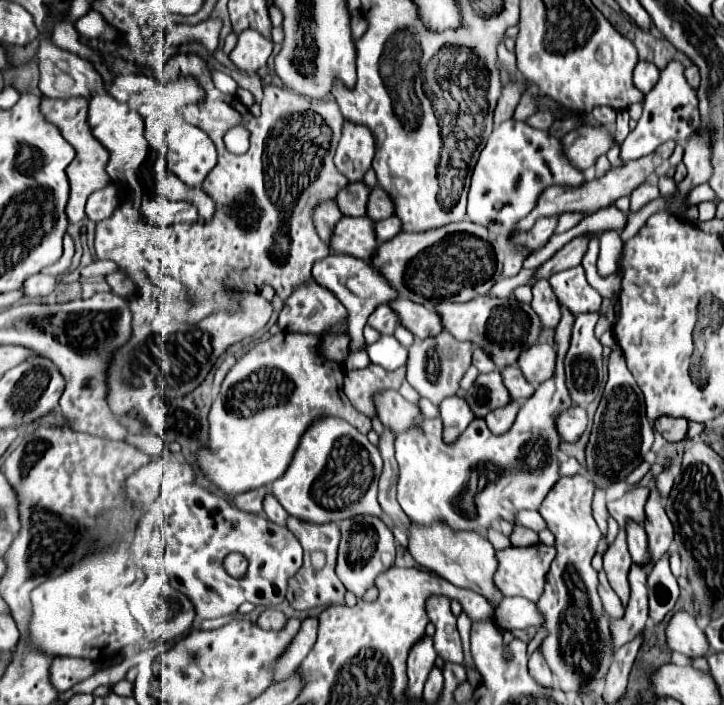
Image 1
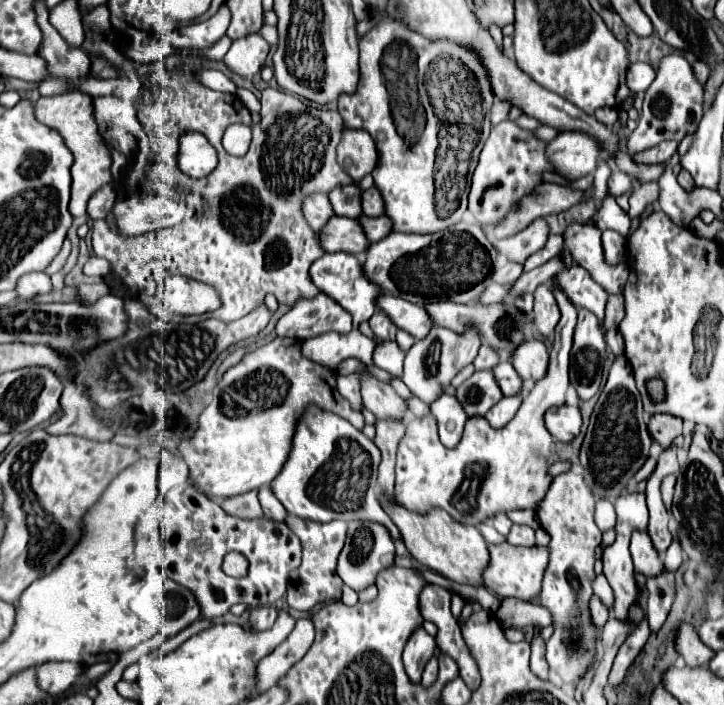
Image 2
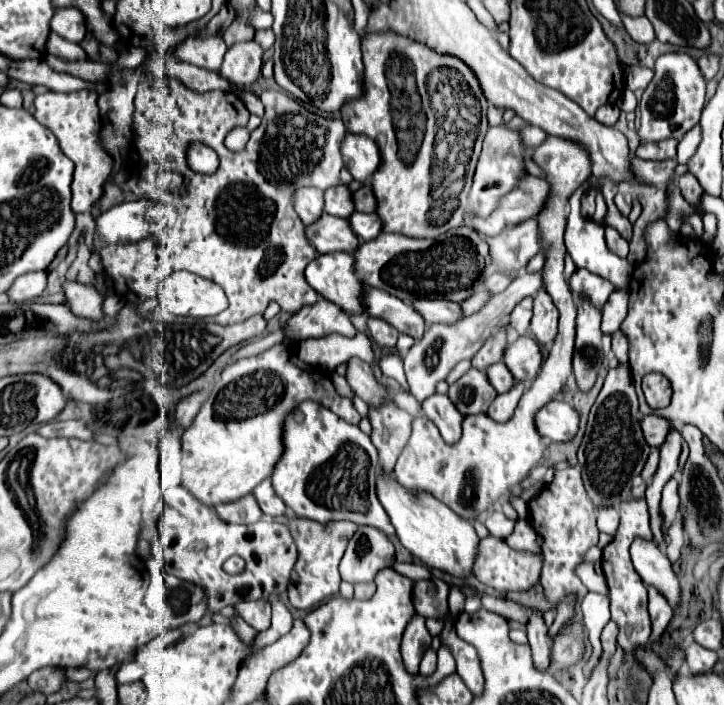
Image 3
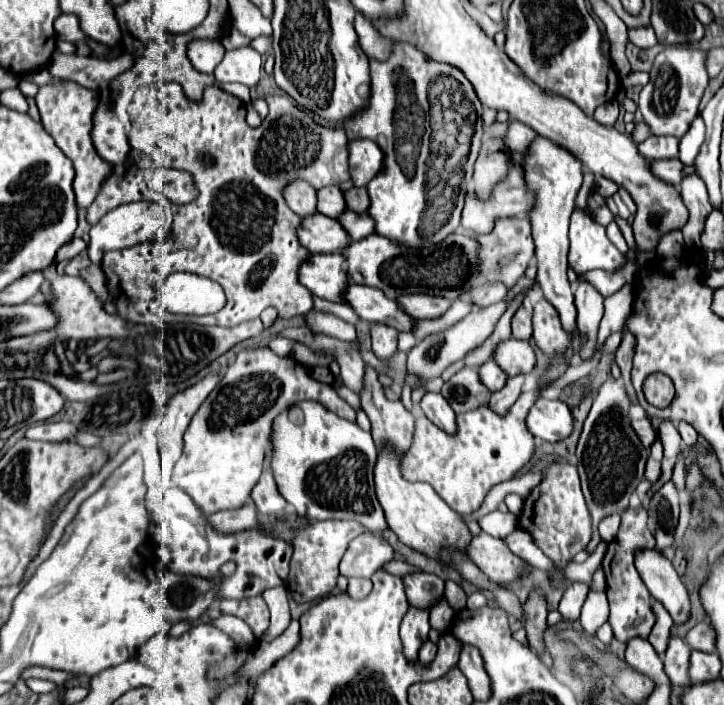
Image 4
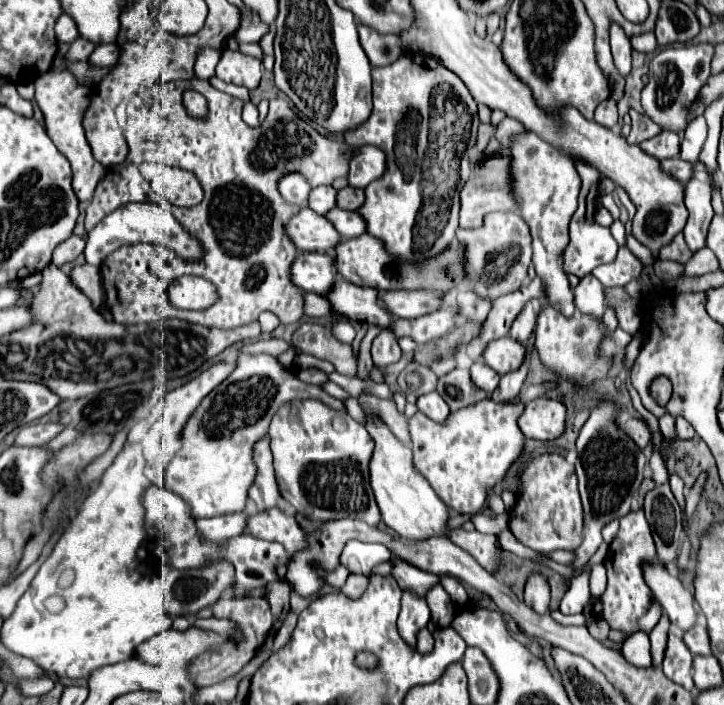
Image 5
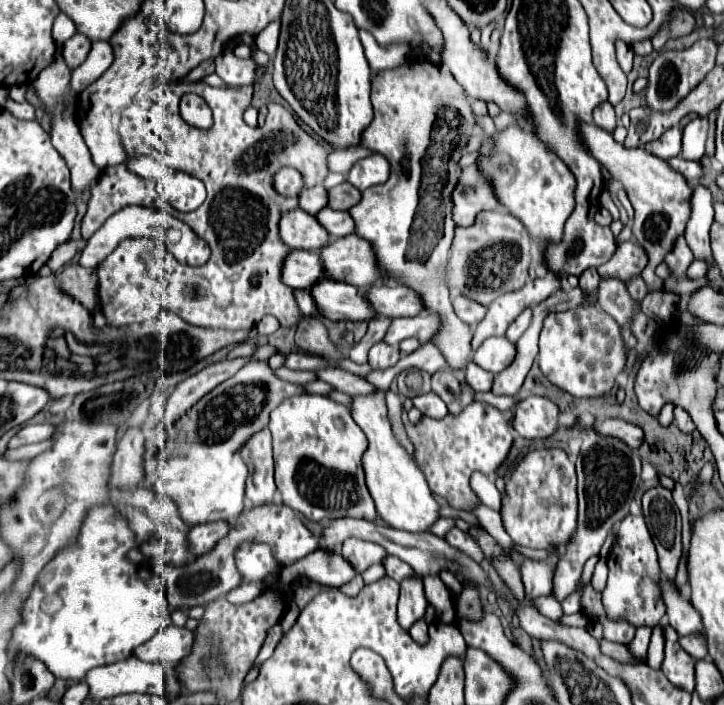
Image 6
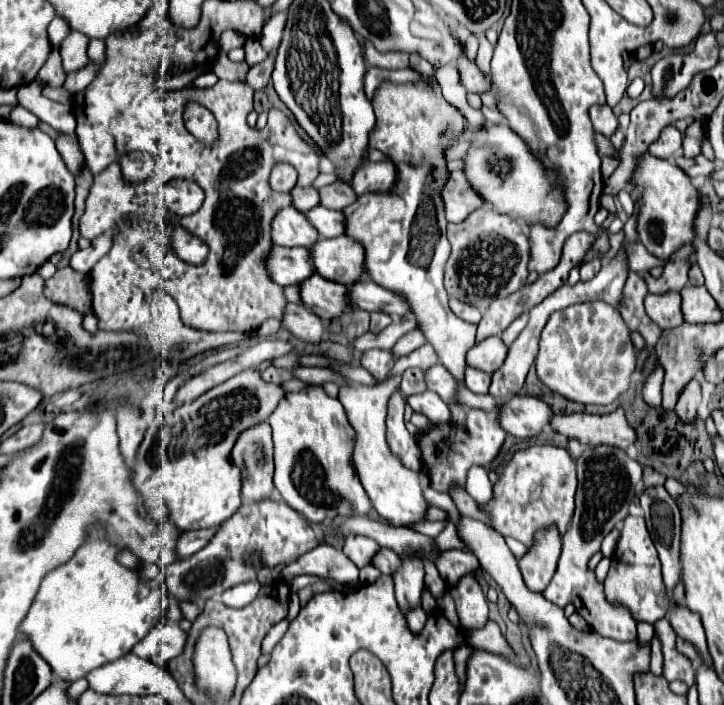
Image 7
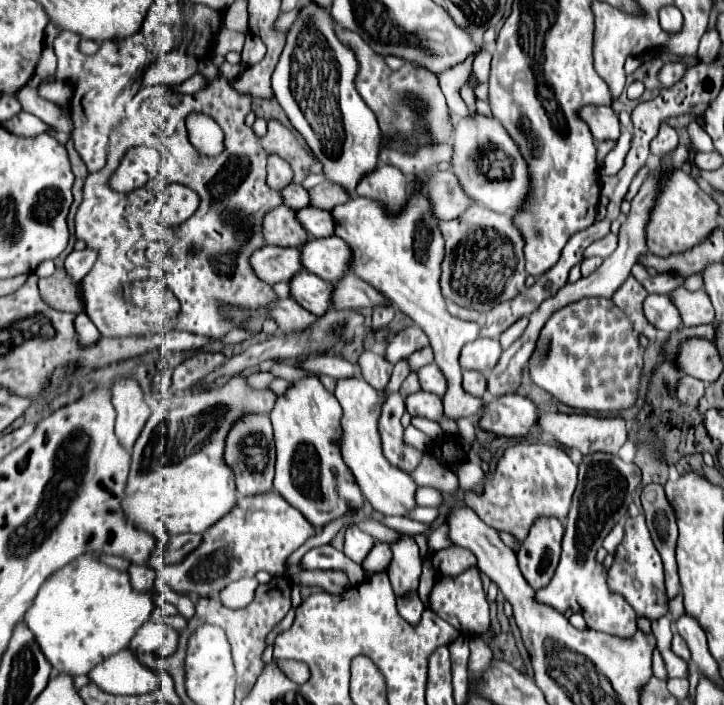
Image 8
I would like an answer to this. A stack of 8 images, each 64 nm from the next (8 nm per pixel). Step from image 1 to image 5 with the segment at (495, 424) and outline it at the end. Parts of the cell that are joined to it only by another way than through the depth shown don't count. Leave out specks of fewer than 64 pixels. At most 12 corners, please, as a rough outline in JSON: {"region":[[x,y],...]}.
{"region":[[534,332],[526,342],[526,356],[518,370],[500,378],[492,392],[494,402],[506,402],[518,396],[526,372],[528,360],[534,350]]}

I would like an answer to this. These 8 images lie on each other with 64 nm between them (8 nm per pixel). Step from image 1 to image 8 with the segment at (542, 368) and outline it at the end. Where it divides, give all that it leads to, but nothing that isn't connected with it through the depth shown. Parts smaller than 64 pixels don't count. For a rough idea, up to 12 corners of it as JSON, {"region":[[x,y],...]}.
{"region":[[478,338],[460,352],[464,370],[490,372],[502,354],[498,340]]}

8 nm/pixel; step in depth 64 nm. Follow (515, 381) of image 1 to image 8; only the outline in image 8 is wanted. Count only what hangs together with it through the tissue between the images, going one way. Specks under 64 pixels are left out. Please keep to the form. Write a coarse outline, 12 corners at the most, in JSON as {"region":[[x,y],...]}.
{"region":[[470,370],[462,372],[462,388],[468,394],[482,398],[486,378]]}

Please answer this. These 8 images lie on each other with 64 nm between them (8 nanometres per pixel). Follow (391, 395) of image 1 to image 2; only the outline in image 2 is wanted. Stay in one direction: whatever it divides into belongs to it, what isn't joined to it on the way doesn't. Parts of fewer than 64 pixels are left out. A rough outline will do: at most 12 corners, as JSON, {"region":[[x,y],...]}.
{"region":[[360,364],[362,402],[376,418],[406,416],[390,384]]}

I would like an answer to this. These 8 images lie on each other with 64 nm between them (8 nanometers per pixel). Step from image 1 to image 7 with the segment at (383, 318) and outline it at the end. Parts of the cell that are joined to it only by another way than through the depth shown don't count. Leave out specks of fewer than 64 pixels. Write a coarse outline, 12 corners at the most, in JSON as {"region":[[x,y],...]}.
{"region":[[368,350],[360,364],[384,382],[394,366],[390,350]]}

